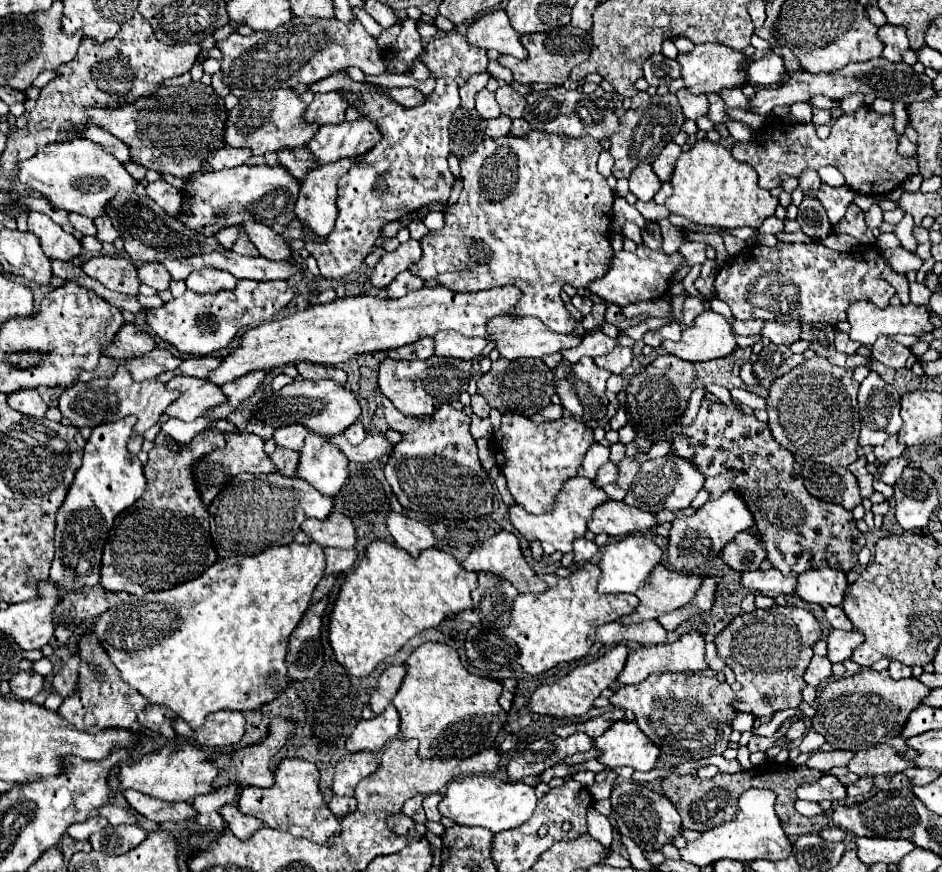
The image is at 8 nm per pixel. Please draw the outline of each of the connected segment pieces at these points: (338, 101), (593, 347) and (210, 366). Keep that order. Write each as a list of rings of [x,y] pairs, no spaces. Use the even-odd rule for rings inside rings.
[[[330,91],[330,93],[318,93],[314,95],[314,101],[308,105],[306,111],[306,121],[312,123],[342,123],[346,117],[346,109],[352,105],[350,99],[346,99],[342,93],[338,91]]]
[[[596,329],[596,331],[588,331],[578,347],[566,349],[562,351],[562,355],[568,361],[578,361],[580,357],[595,358],[610,353],[610,349],[614,349],[616,345],[618,345],[618,337],[608,337],[600,329]]]
[[[206,355],[206,357],[188,357],[182,361],[180,369],[174,373],[182,373],[182,375],[192,375],[192,377],[202,377],[208,379],[210,371],[214,371],[220,365],[222,359]]]

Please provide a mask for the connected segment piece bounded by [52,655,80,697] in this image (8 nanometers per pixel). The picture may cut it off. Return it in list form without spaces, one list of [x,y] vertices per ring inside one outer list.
[[[72,655],[66,665],[60,669],[60,673],[54,677],[52,685],[54,685],[54,691],[60,693],[62,697],[68,697],[72,691],[74,691],[74,683],[76,683],[76,675],[78,675],[78,655]]]

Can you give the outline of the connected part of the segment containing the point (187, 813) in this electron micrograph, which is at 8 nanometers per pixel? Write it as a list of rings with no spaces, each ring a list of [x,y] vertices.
[[[126,789],[124,797],[128,799],[130,807],[142,813],[146,819],[162,823],[162,821],[190,821],[196,817],[196,809],[190,803],[168,803],[150,795],[142,795],[134,789]]]

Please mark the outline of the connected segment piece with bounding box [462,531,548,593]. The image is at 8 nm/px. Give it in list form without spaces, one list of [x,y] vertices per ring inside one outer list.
[[[500,531],[484,541],[468,559],[462,563],[468,571],[496,573],[508,579],[520,593],[544,593],[546,583],[538,583],[534,569],[526,563],[520,549],[520,539],[510,531]]]

